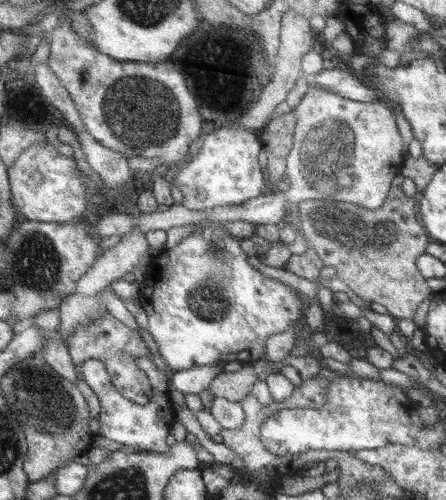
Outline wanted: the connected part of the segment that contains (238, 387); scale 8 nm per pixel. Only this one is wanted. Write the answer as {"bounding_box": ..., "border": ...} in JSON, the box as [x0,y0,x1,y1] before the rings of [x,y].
{"bounding_box":[208,364,258,402],"border":[[[243,364],[243,368],[236,372],[222,371],[214,377],[214,380],[210,383],[208,391],[214,394],[216,397],[226,398],[230,402],[242,402],[244,397],[251,393],[252,385],[258,380],[258,373],[254,372],[252,366],[249,364]]]}

